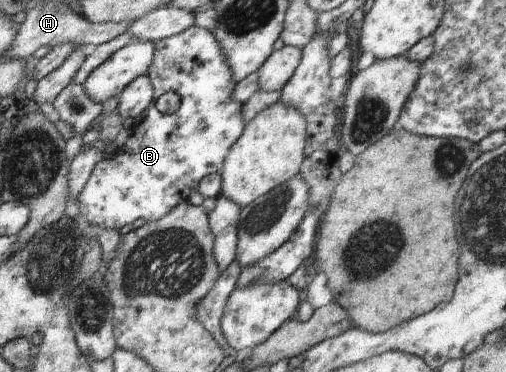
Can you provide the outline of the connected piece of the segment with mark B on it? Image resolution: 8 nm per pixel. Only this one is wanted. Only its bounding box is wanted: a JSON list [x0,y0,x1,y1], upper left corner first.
[77,26,245,231]

